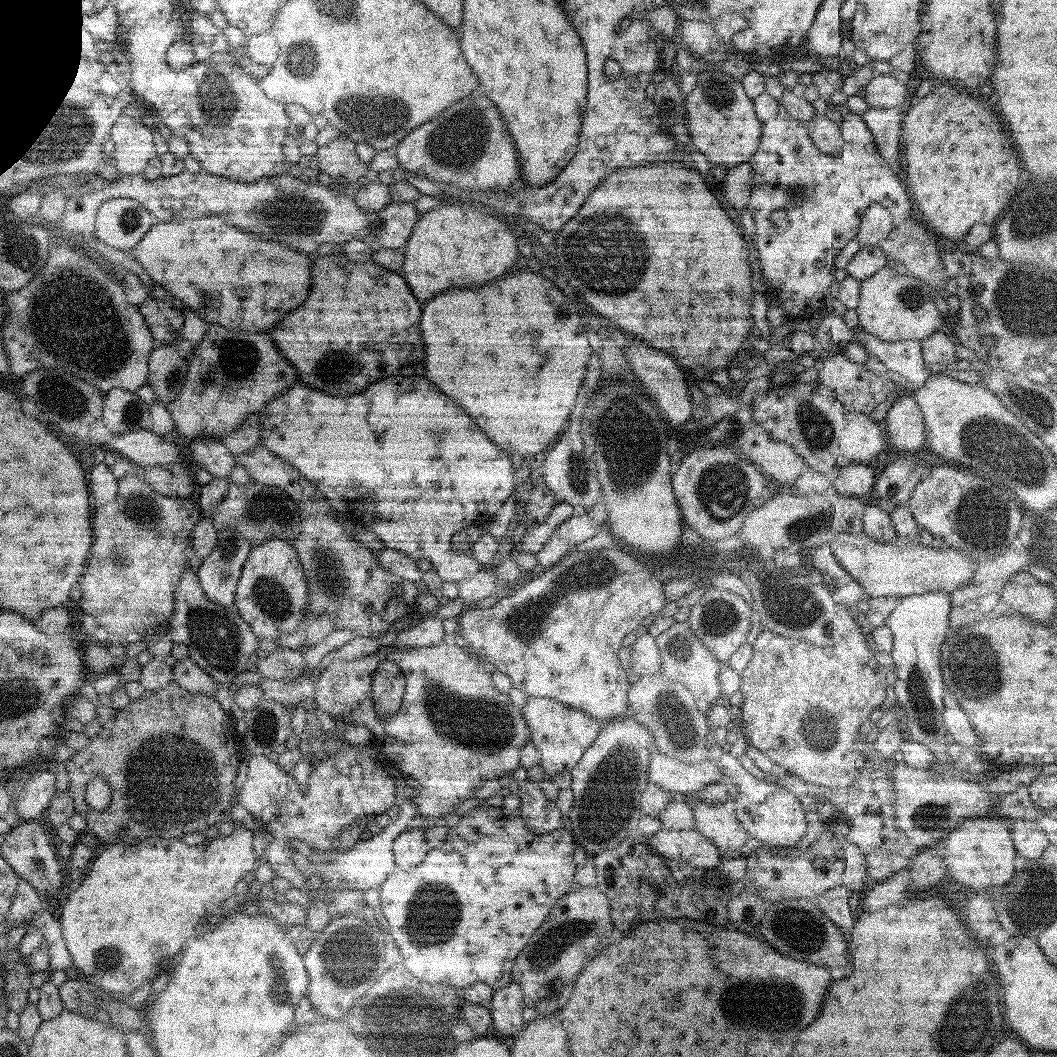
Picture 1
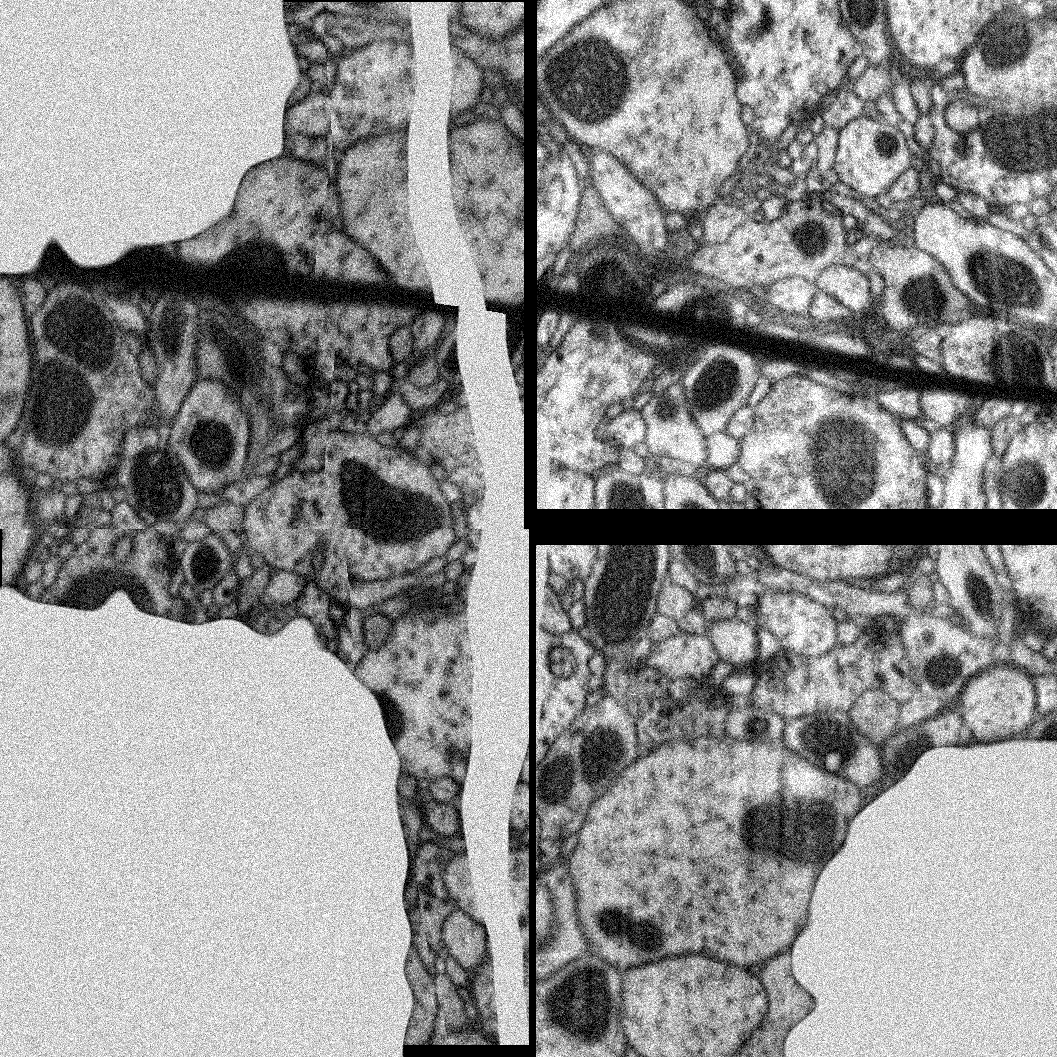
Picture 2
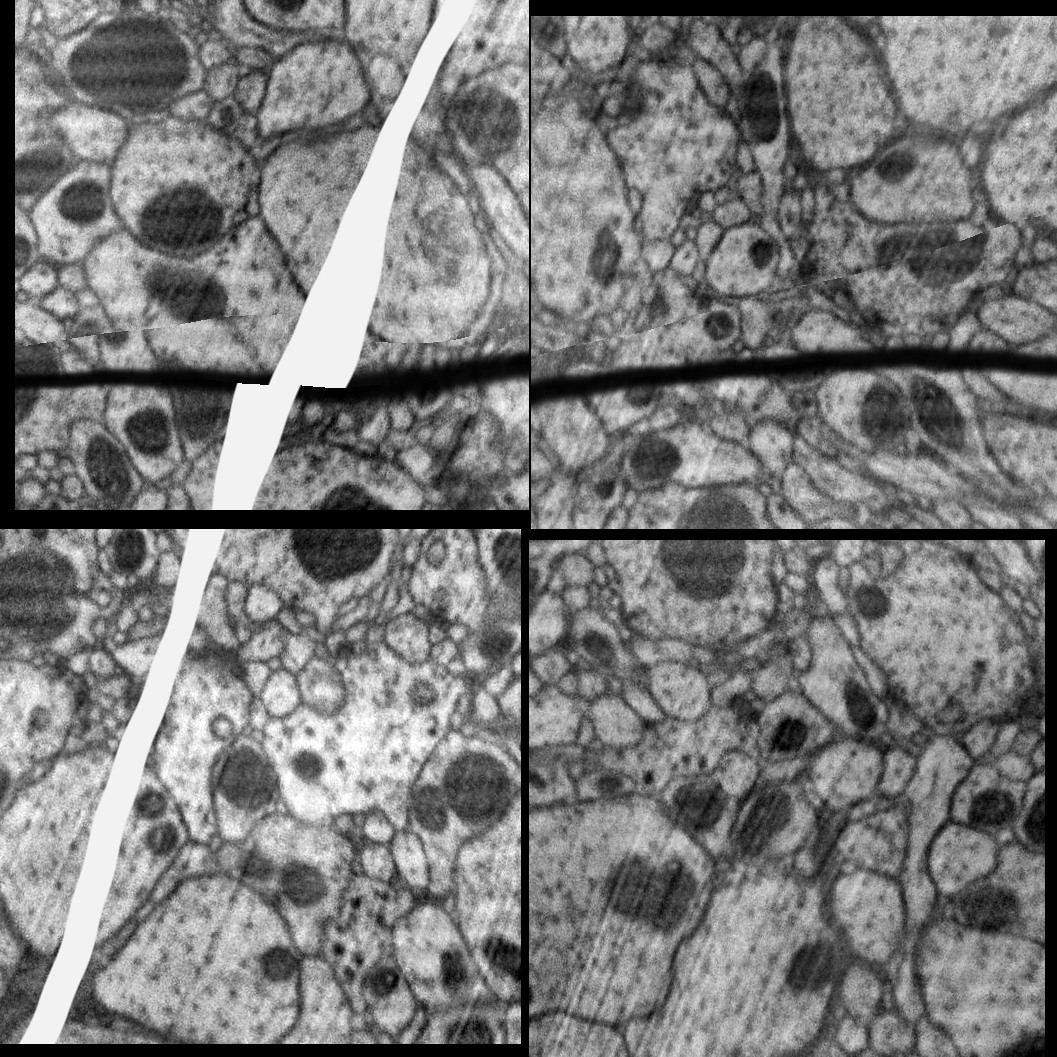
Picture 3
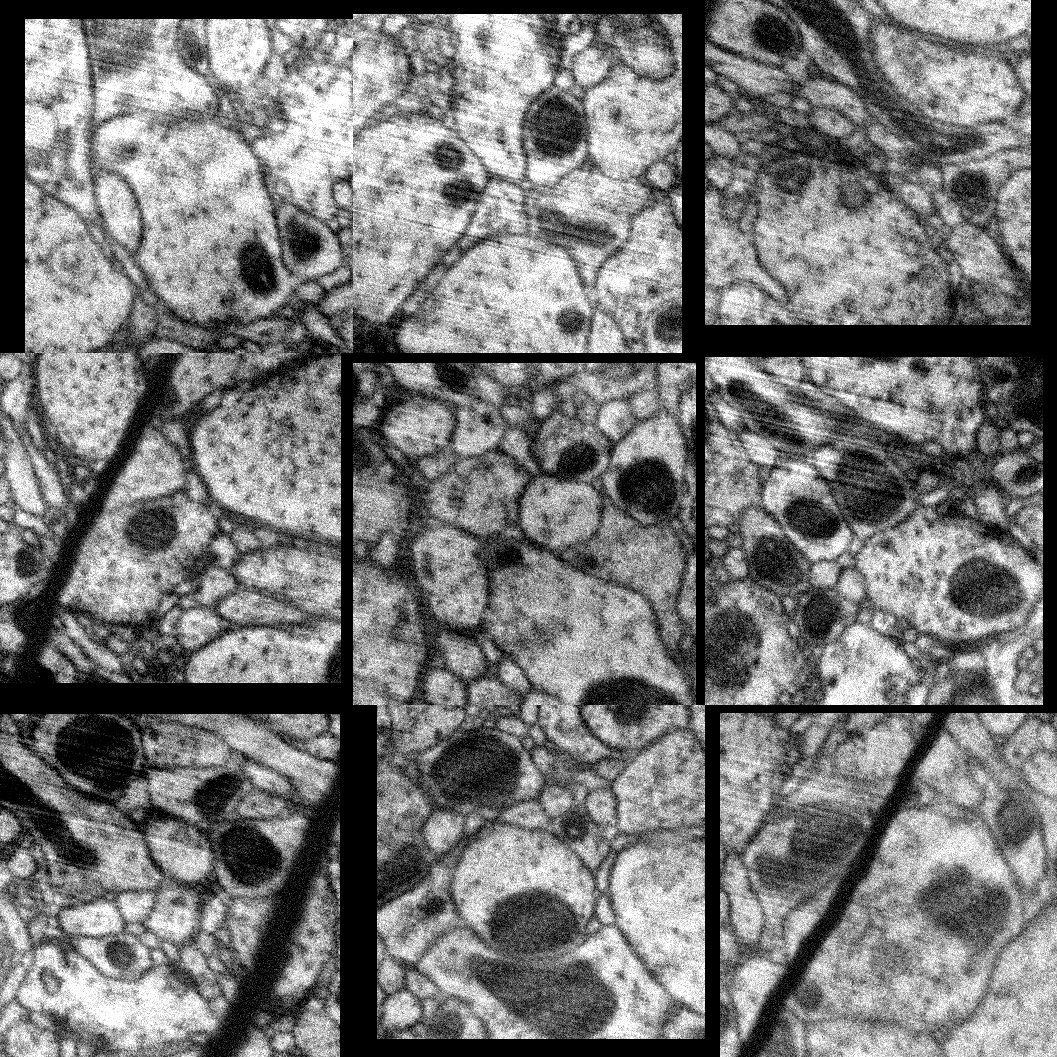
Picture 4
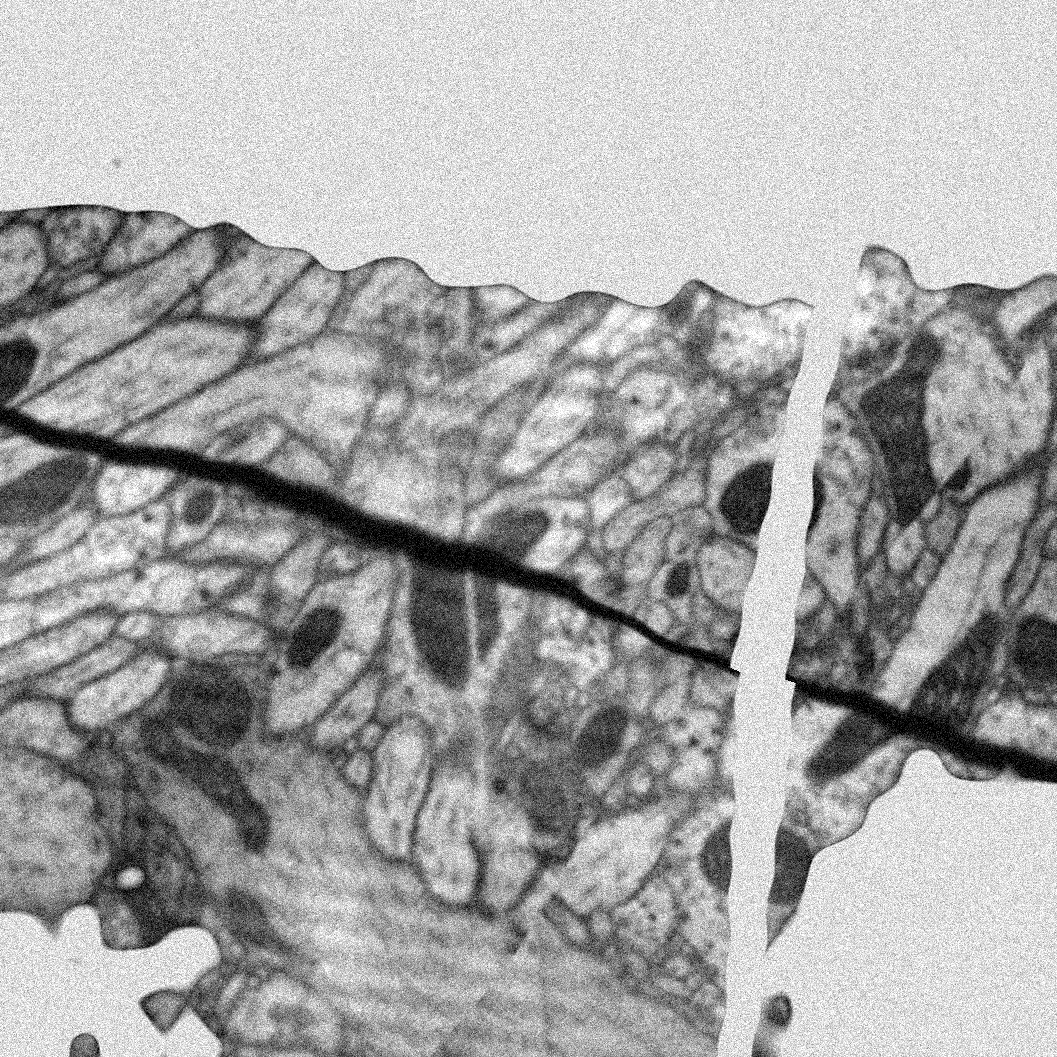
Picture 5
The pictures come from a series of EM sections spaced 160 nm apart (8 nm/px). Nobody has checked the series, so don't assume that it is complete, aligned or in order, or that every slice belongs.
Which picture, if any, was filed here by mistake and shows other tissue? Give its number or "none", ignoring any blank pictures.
5

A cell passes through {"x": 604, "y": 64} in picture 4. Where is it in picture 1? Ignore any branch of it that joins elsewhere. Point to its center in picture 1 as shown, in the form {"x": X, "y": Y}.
{"x": 409, "y": 849}

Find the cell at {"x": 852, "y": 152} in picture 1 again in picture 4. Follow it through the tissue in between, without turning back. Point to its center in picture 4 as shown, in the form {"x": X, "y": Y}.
{"x": 326, "y": 140}

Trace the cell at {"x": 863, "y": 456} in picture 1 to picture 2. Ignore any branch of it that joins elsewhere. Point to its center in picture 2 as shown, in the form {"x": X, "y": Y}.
{"x": 846, "y": 284}

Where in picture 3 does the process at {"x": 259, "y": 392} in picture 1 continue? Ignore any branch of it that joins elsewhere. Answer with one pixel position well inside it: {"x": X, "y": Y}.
{"x": 72, "y": 216}

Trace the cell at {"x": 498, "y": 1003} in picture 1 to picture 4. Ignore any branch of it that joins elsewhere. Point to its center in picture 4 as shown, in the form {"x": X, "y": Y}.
{"x": 747, "y": 915}

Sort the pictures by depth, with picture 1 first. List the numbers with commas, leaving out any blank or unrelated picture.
1, 2, 3, 4

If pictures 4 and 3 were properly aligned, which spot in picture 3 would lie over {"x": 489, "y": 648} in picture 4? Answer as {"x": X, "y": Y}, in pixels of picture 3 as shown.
{"x": 883, "y": 995}

